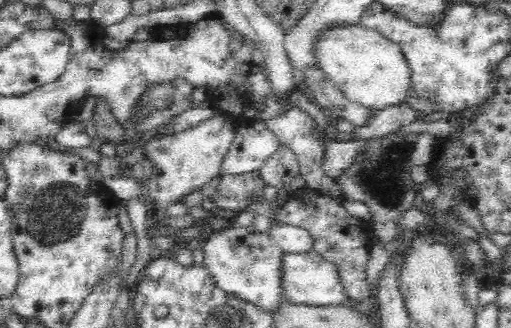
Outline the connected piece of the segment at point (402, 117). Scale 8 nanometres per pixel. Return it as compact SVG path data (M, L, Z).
M398 104L381 110L372 110L373 118L369 124L355 128L352 139L370 139L370 137L382 137L389 133L396 132L400 127L412 123L418 119L418 113L408 104Z

